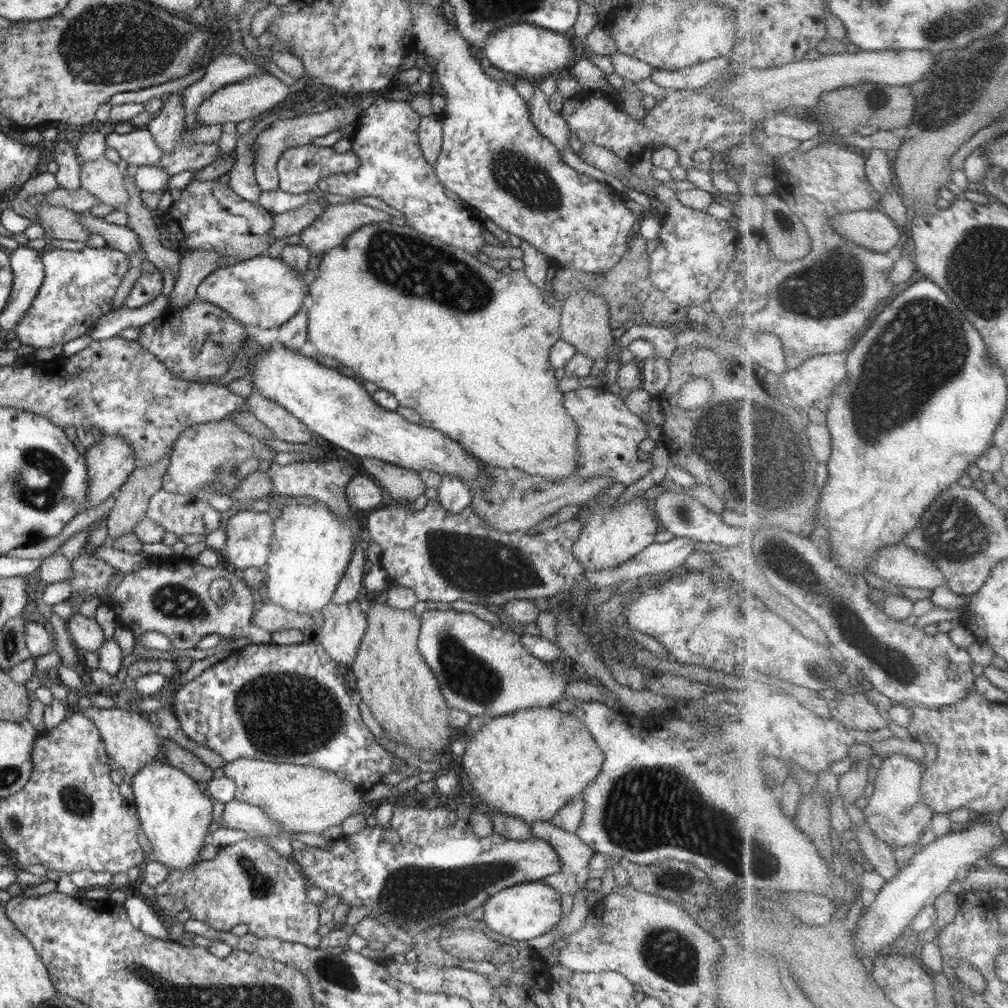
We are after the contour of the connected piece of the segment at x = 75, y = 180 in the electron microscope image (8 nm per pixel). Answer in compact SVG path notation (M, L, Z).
M56 141L53 144L53 153L54 153L54 160L58 163L58 170L54 174L57 184L60 189L64 189L66 191L76 191L81 188L81 162L78 160L76 156L74 146L67 142Z

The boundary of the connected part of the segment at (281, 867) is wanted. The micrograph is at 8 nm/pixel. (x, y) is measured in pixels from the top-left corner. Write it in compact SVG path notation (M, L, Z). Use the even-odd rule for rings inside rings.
M249 837L219 848L213 860L200 859L190 872L170 871L166 880L155 888L155 892L157 896L170 895L178 898L184 902L185 909L190 911L192 920L200 920L216 931L226 933L234 926L244 924L256 939L278 938L280 941L316 948L322 940L317 934L320 912L319 906L307 899L308 889L308 879L291 856L282 856L260 837Z

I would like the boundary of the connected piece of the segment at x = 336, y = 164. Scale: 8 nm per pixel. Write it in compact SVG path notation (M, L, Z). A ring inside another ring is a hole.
M308 143L285 150L278 159L276 168L279 174L279 189L289 194L312 194L316 192L316 183L339 172L352 172L359 167L358 157L353 150L338 153L332 147L319 147Z

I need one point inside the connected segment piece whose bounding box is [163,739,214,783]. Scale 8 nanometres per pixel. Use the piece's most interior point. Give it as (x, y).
(185, 760)

